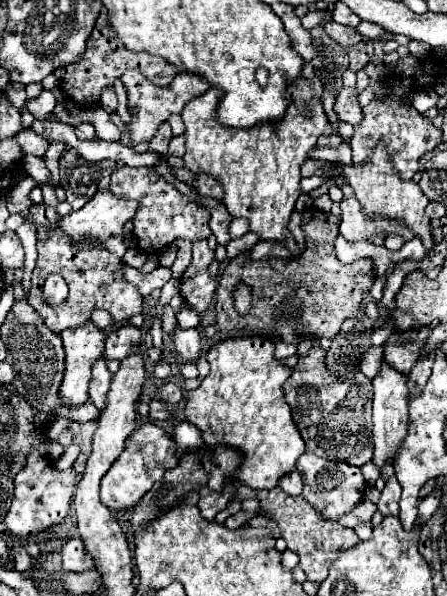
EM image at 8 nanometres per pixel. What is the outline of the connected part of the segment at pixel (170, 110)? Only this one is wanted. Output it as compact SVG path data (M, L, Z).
M127 70L123 74L121 82L127 90L129 104L133 108L137 108L137 114L131 116L131 124L127 124L131 130L133 144L139 144L143 140L151 140L155 136L159 124L163 124L171 114L181 114L181 110L185 108L185 104L189 100L193 100L195 96L209 90L209 82L205 82L205 78L197 78L197 74L181 74L181 72L175 76L175 80L167 88L159 88L159 86L151 84L139 70Z

